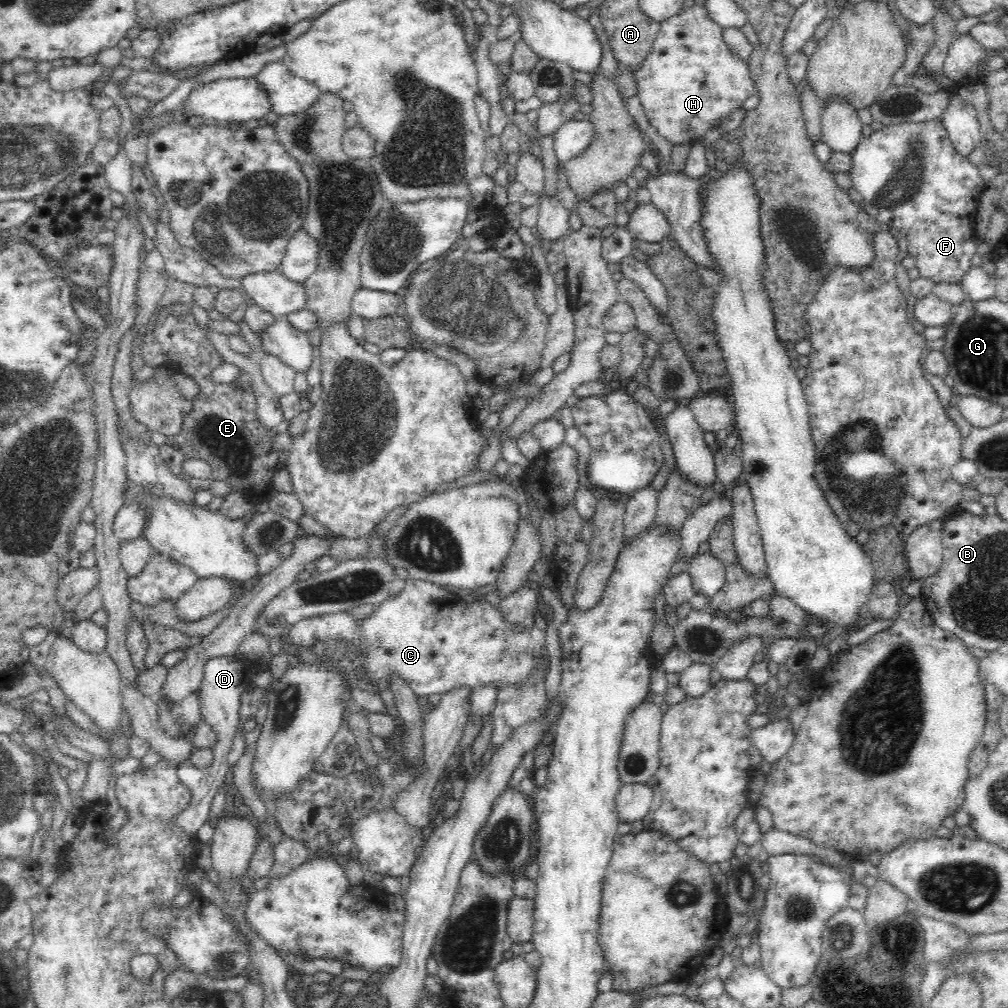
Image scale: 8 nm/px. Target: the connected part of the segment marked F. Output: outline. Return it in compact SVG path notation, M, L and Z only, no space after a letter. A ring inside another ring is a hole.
M939 119L883 126L881 130L860 139L856 150L851 153L851 161L852 168L848 170L848 175L853 188L862 196L861 207L878 222L888 224L902 240L909 243L909 254L914 257L920 276L930 278L935 283L959 283L973 266L972 259L977 253L975 222L980 194L986 185L978 167L971 164L968 157L960 157L956 153Z

